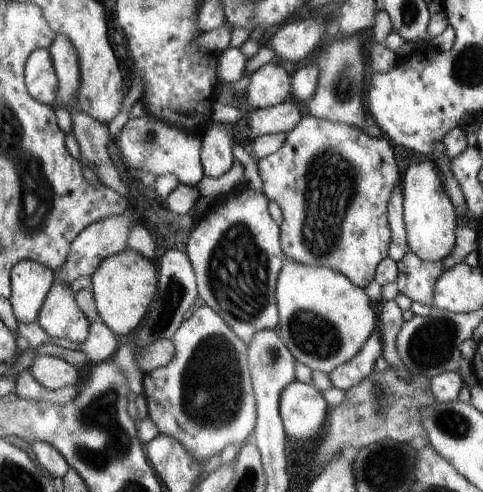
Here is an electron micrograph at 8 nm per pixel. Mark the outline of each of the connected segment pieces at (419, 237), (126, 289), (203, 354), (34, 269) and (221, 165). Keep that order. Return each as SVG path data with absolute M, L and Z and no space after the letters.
M434 159L424 160L410 166L401 180L403 192L403 215L407 241L419 259L431 263L443 261L455 247L456 220L455 206L447 195L439 170L435 170Z
M126 248L102 260L91 276L91 291L101 321L116 336L130 334L146 316L148 306L157 291L158 279L156 266L151 259L140 255L134 249Z
M208 305L197 307L188 320L183 320L180 328L176 330L174 336L171 338L171 341L175 346L174 358L165 367L151 370L150 372L145 373L143 376L143 394L146 398L147 407L149 410L148 417L153 420L153 423L158 427L160 433L179 440L184 445L184 448L201 463L207 458L210 458L210 456L213 454L220 454L222 449L225 446L228 446L228 444L233 444L237 448L242 447L248 440L251 439L257 420L257 404L251 383L251 372L249 369L248 360L248 345L244 344L244 342L242 342L242 340L240 340L240 338L234 334L234 331L224 322L224 320L222 320L222 317L219 314L216 314L216 312L214 312L214 310L212 310L212 308L210 308Z
M19 260L11 270L10 304L17 322L34 322L55 281L55 272L39 262Z
M214 123L214 126L201 134L201 167L203 176L220 178L233 163L233 148L237 140L232 135L232 125Z

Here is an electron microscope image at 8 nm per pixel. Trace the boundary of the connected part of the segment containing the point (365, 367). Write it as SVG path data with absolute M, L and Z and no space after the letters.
M376 330L370 335L358 355L337 366L334 371L329 372L331 384L343 391L356 386L356 383L359 383L366 375L374 371L374 364L380 358L383 350L381 334Z

